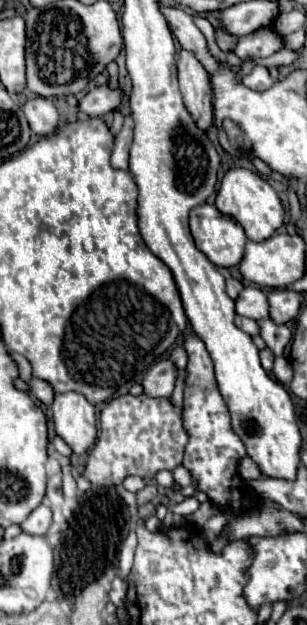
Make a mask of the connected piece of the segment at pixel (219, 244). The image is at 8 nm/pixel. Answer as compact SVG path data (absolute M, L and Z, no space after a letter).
M205 203L191 211L189 225L195 245L213 265L235 267L241 263L247 237L237 221L225 217L215 205Z

